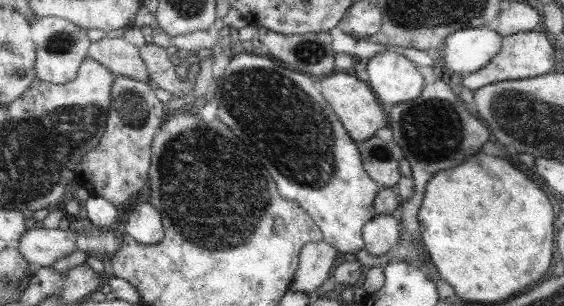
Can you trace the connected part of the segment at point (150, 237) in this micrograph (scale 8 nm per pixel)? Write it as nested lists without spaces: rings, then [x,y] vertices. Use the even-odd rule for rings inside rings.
[[[143,202],[137,206],[137,220],[135,220],[135,210],[129,214],[125,230],[141,244],[161,243],[166,238],[162,217],[157,208],[153,208],[149,202]]]

